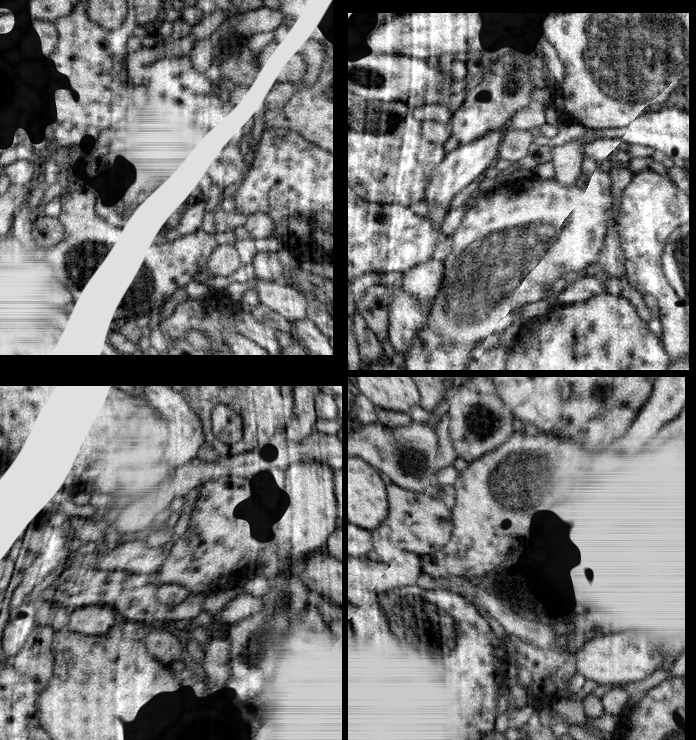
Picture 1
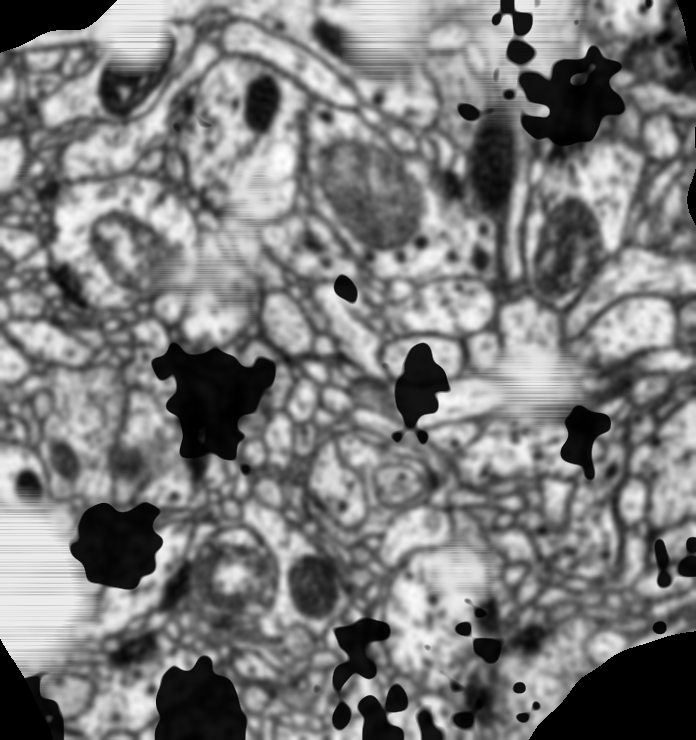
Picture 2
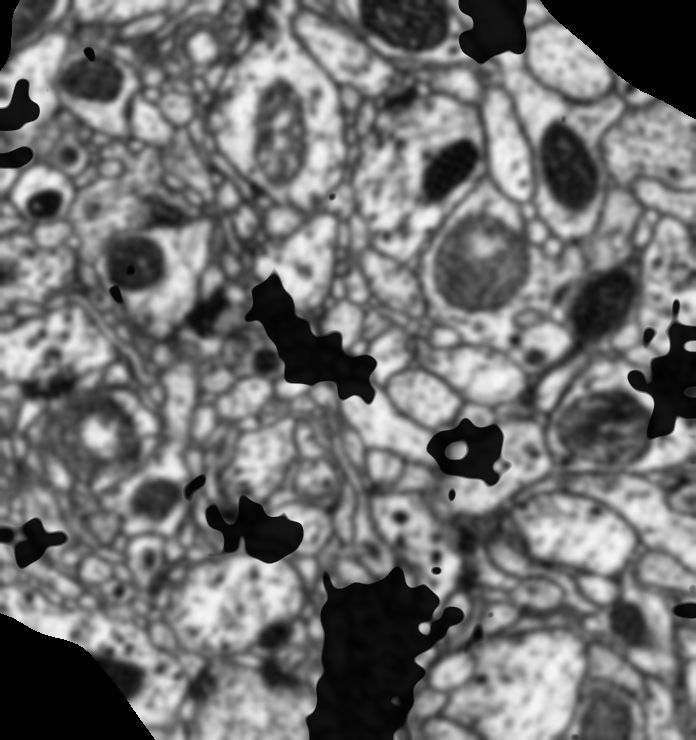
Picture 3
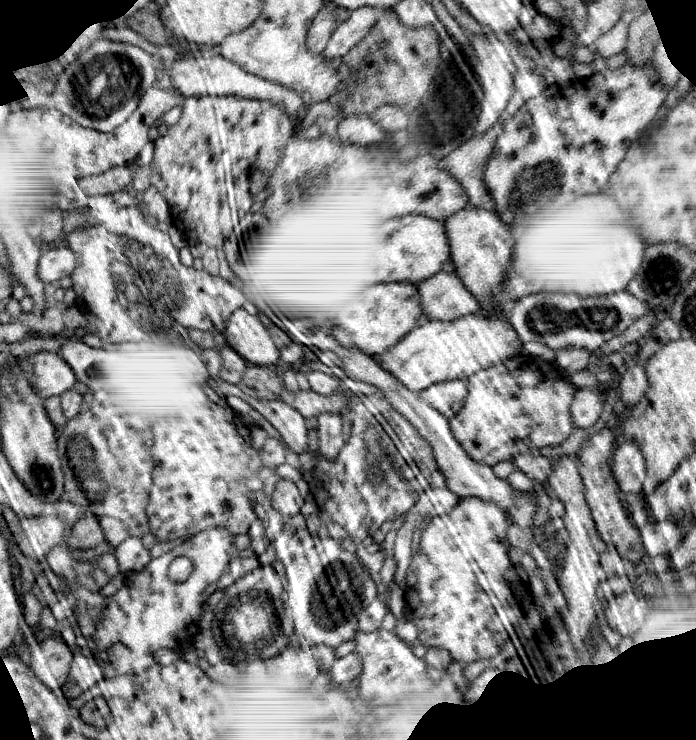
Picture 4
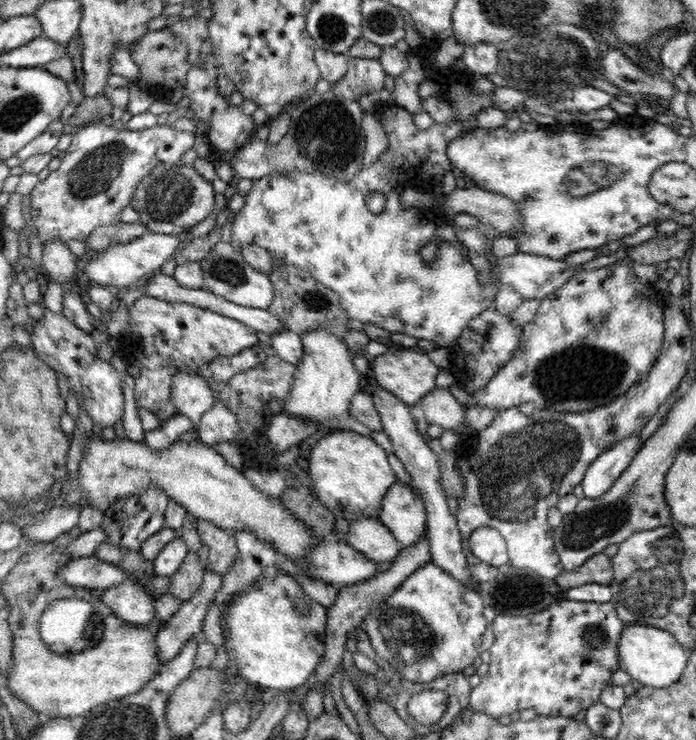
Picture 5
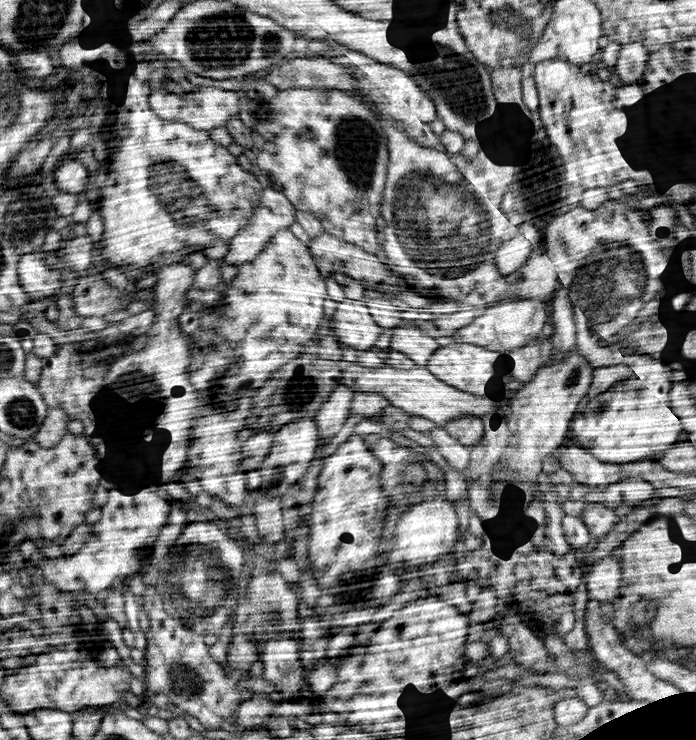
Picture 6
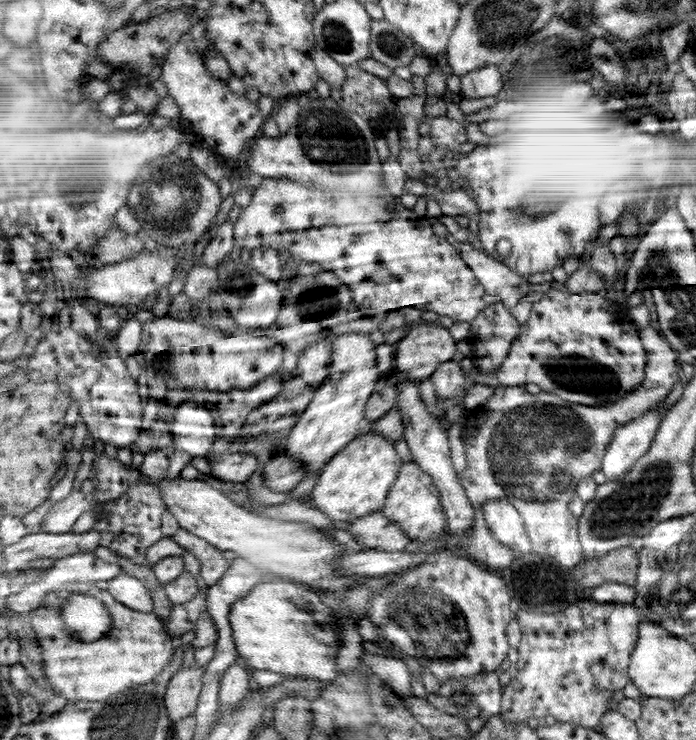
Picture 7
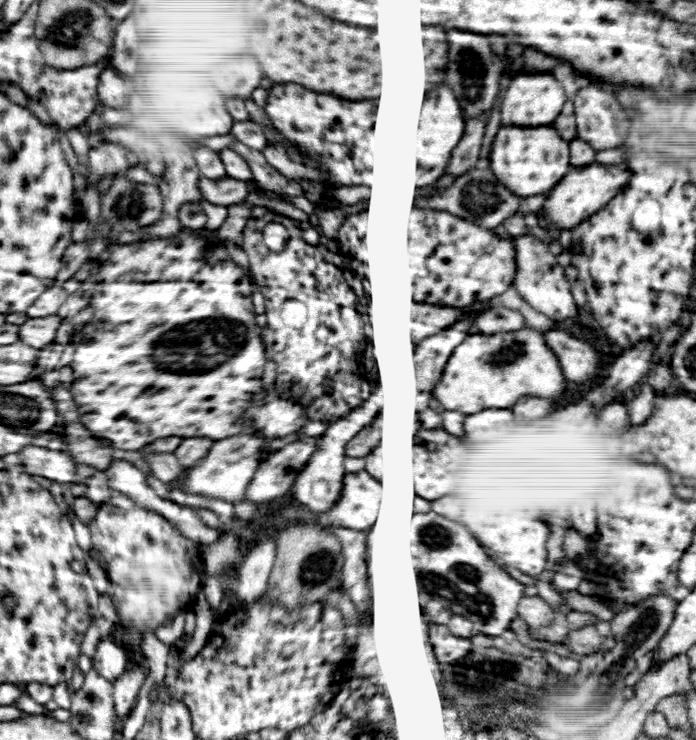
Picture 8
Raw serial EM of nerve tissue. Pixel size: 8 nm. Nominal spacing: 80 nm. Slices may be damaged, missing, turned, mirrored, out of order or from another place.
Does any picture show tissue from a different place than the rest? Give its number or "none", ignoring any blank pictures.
8

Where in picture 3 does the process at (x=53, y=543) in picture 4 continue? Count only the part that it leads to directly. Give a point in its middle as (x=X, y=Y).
(x=4, y=172)

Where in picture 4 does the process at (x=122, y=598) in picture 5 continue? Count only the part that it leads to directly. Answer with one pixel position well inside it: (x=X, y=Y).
(x=629, y=468)

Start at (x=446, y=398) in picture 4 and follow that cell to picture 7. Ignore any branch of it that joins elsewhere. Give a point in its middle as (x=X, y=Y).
(x=282, y=474)

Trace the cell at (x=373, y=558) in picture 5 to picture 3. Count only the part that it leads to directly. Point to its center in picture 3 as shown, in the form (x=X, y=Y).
(x=476, y=418)

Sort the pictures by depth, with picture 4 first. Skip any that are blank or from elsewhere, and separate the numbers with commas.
4, 1, 2, 3, 6, 7, 5

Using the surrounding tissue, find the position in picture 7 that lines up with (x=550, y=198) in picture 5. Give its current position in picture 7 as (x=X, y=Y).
(x=523, y=211)

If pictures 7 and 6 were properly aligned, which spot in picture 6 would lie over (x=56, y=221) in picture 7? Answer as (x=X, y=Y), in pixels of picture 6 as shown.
(x=223, y=705)

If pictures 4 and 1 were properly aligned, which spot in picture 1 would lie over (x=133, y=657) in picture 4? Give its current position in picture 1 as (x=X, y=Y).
(x=148, y=65)

